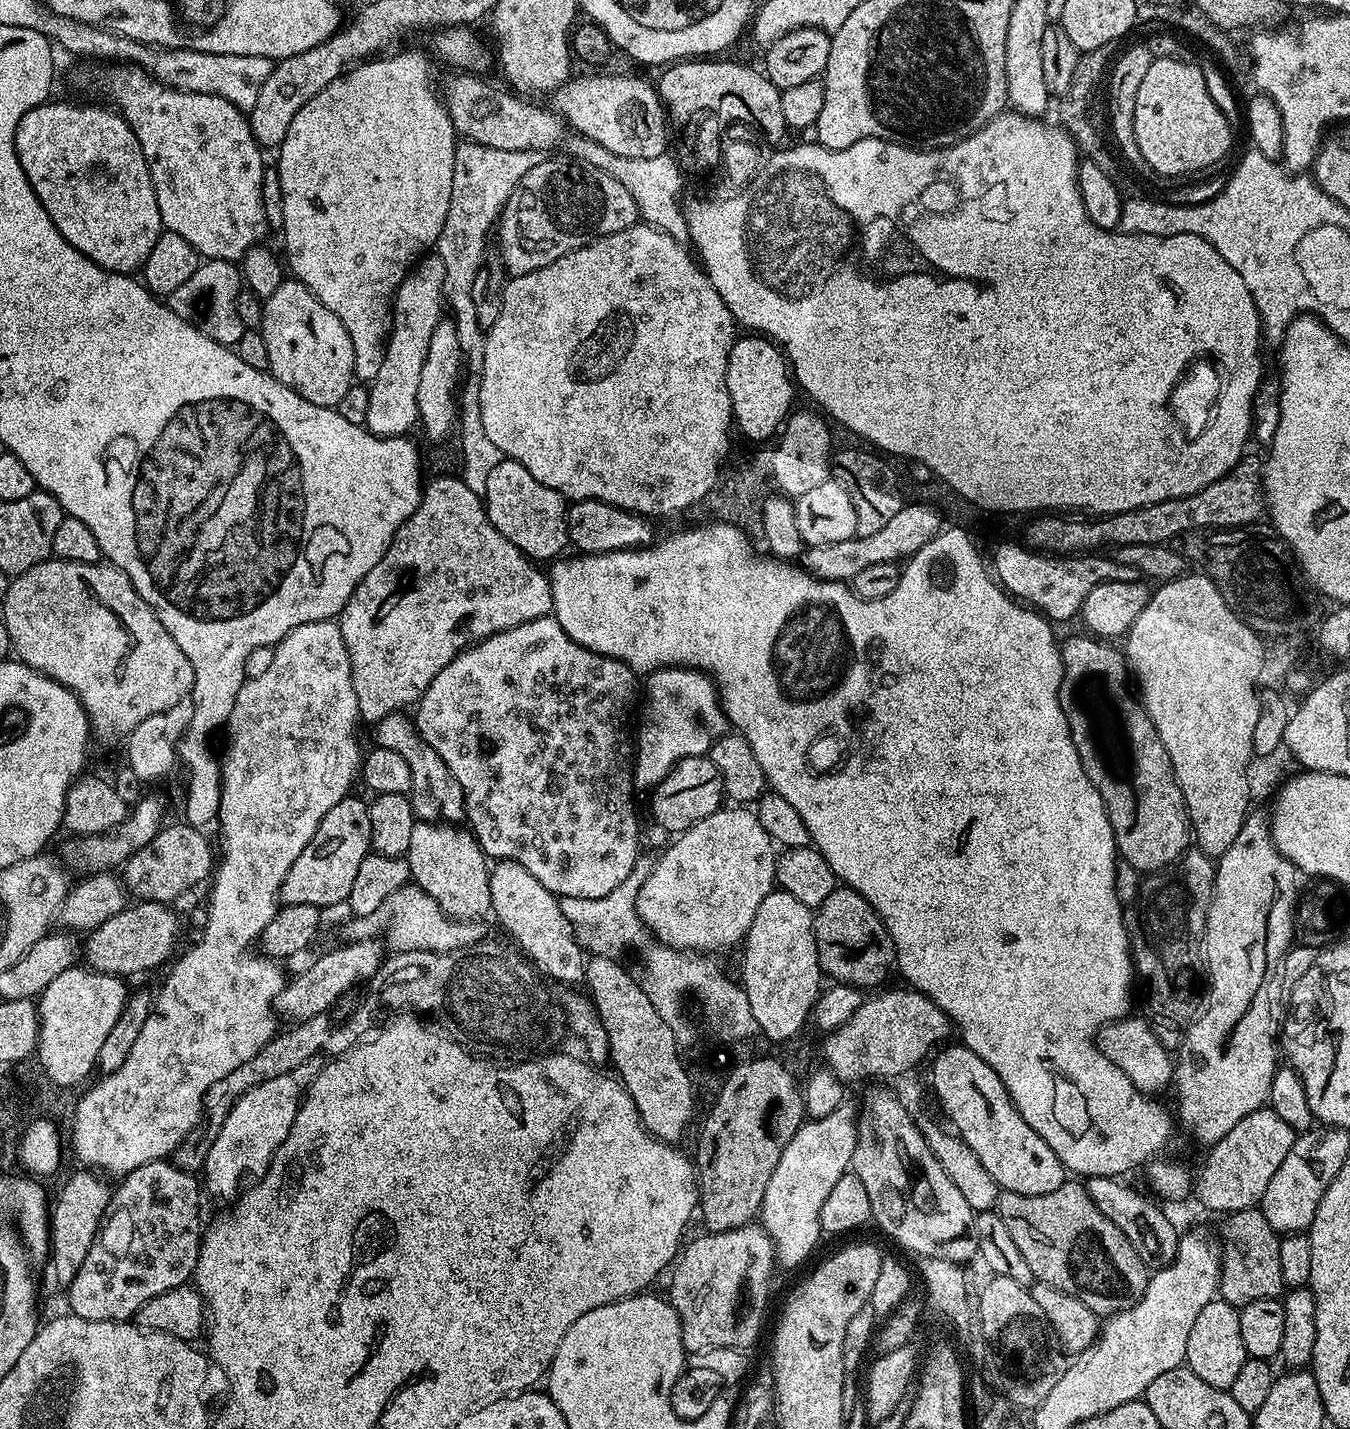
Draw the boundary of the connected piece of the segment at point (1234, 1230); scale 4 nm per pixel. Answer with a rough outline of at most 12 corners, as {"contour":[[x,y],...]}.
{"contour":[[1259,1207],[1220,1228],[1219,1299],[1285,1291],[1281,1237]]}

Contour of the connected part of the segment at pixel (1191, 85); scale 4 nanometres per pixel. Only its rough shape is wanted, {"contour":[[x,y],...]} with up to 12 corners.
{"contour":[[1157,55],[1134,101],[1149,169],[1184,176],[1232,148],[1201,65]]}

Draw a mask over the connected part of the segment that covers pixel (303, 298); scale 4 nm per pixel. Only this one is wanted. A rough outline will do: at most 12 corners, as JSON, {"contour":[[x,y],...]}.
{"contour":[[295,278],[263,297],[268,372],[335,408],[354,387],[346,326]]}

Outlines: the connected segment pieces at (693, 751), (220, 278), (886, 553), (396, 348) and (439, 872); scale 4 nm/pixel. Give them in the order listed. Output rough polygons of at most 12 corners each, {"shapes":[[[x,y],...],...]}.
{"shapes":[[[659,668],[642,688],[634,784],[651,790],[729,731],[718,685]],[[205,259],[167,296],[178,318],[235,346],[242,272]],[[905,503],[875,534],[805,547],[819,580],[907,561],[941,530],[930,505]],[[425,254],[392,300],[364,424],[402,436],[420,418],[418,381],[446,308],[446,265]],[[416,822],[406,859],[442,911],[492,911],[489,857],[467,827]]]}

